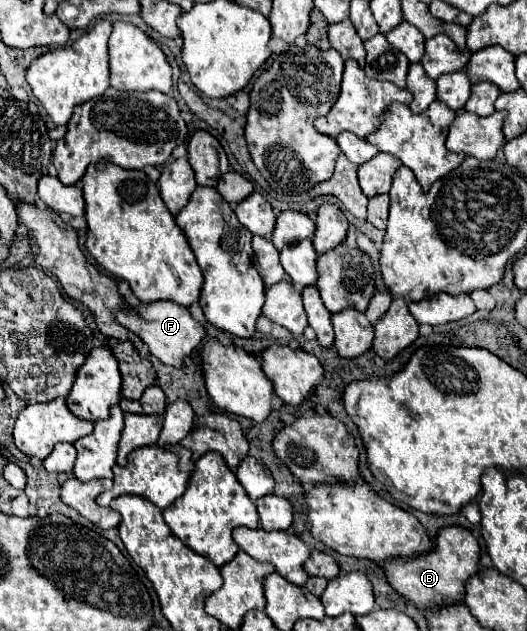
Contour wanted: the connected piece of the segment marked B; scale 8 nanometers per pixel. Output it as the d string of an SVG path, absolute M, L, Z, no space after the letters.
M445 526L437 532L433 550L413 558L389 558L383 566L387 582L407 600L415 602L419 608L429 610L437 604L457 604L463 602L465 582L477 572L479 544L473 534L463 526Z

